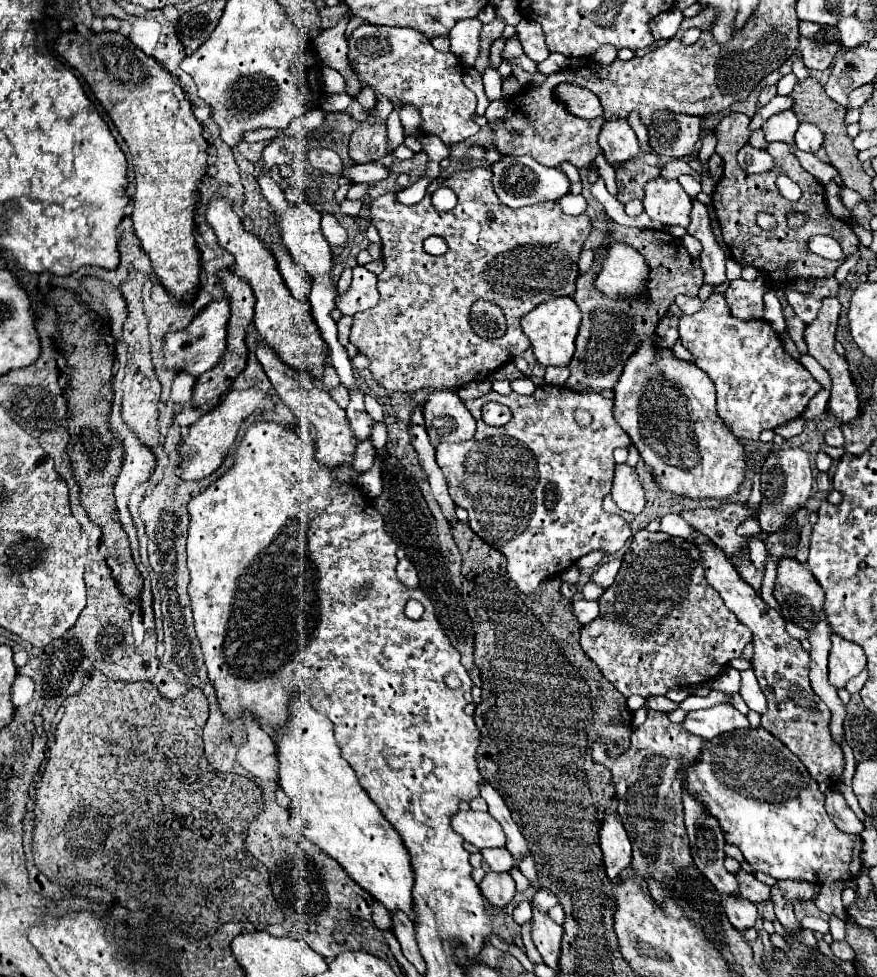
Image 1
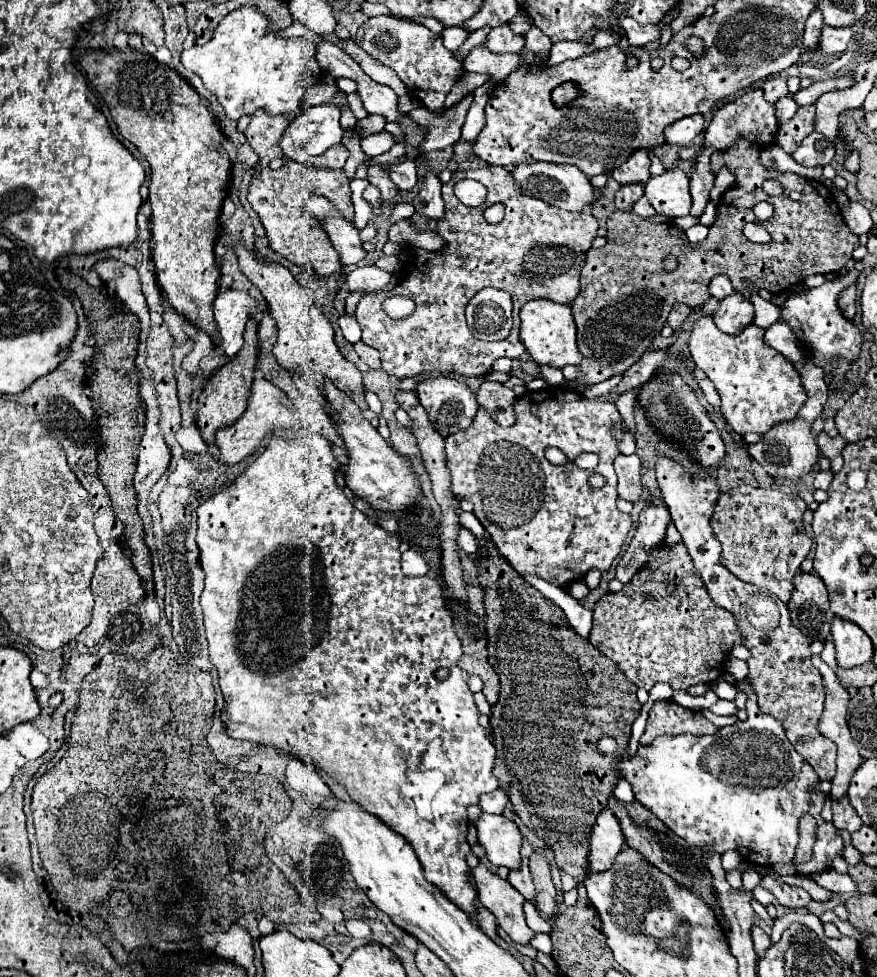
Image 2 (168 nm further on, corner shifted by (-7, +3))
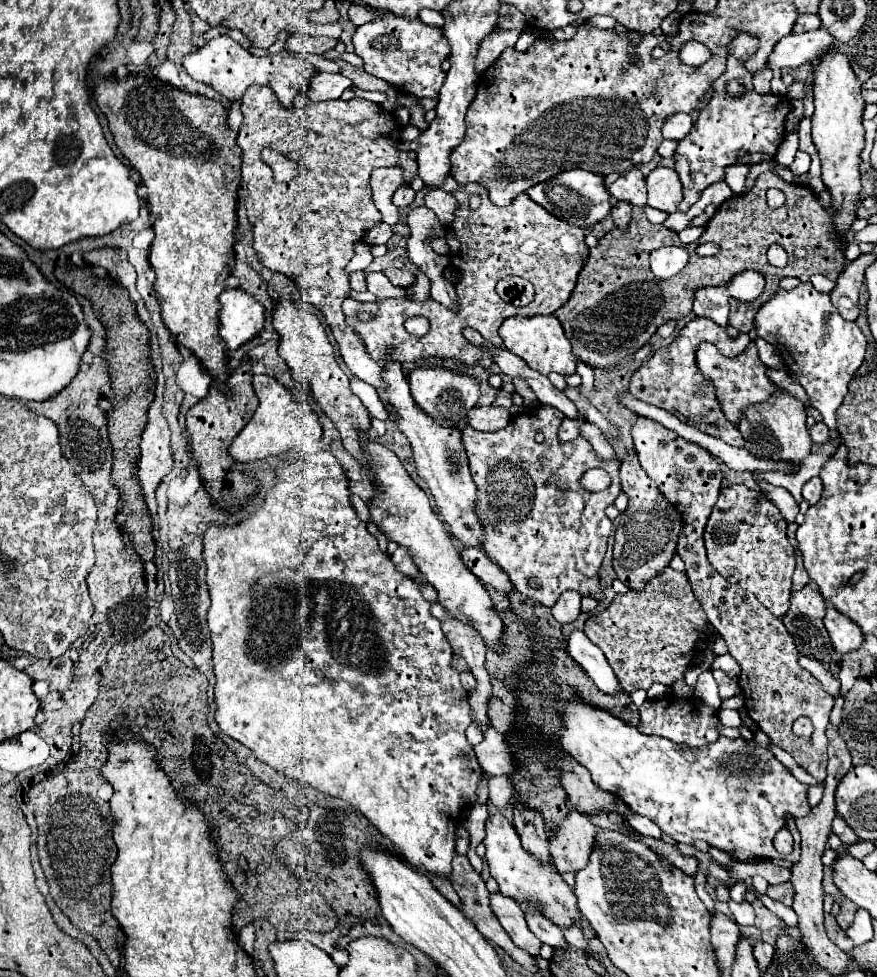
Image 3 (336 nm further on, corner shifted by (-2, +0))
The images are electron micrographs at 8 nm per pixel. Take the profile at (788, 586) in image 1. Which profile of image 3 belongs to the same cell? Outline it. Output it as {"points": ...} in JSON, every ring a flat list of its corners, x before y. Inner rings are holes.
{"points":[[808,583,800,591,794,591,790,595,790,609,782,617,782,623,794,637,796,647,802,655,810,655,814,659,820,659,822,663,830,663,832,645,822,623,824,615,826,603,816,585]]}

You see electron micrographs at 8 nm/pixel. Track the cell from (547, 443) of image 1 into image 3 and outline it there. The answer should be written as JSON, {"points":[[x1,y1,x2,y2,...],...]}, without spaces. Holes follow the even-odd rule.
{"points":[[538,405,514,415,508,427,504,427,502,431,484,433,476,431,470,425,462,429,462,445,466,449,472,479,478,489,476,513,484,527,484,551,510,575,514,587,522,595,546,607,552,607,558,597,568,589,574,589,580,595,594,595,596,599,602,599,598,573,608,549,608,537,612,533,612,521,606,517,604,509,614,503,614,499,622,491,618,477,620,463,600,461,592,451,592,445,584,437,562,443,558,439,562,419,564,415,556,407],[536,433,544,435,544,443,534,441],[594,467,608,471,612,477,610,487,602,493,590,493,580,487,580,477]]}

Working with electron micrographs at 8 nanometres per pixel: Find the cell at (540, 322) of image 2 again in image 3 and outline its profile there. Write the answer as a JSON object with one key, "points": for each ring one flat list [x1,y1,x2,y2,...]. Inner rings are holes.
{"points":[[532,315,532,317,508,317,500,327,500,337,504,339,504,345,514,355,522,357,532,369,536,369,542,375,548,375,552,371,560,375,572,375,576,371,578,359,572,353,572,345,564,335,564,329,556,315]]}

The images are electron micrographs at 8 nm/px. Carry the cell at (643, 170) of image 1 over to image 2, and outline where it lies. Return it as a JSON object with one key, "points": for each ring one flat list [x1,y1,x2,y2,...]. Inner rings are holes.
{"points":[[625,184,615,196,615,206,619,210,631,210,633,204,643,196,643,186,641,184]]}

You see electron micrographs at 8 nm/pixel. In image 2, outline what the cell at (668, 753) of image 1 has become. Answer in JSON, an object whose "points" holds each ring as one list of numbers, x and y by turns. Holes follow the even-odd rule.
{"points":[[673,700,655,702,649,710,647,726,641,736,641,744,651,744,657,736,677,736,677,734,715,734,719,728,711,724,701,712,687,710]]}

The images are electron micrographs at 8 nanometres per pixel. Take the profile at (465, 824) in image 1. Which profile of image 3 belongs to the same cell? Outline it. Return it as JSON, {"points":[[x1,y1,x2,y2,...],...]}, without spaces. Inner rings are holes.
{"points":[[498,813,488,817,484,845,486,845,486,861,490,867,490,875,498,881,502,895,516,899,518,905,528,903,530,907,536,907,558,927,570,927,572,923,578,921,578,907,572,889,564,883,562,875,552,869,550,863,540,863,522,849,516,829,504,815]]}

